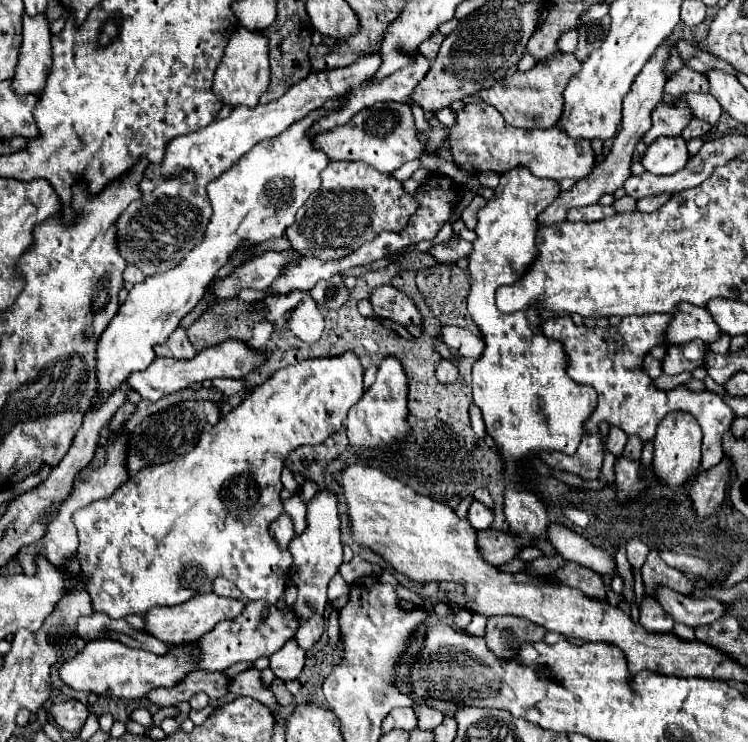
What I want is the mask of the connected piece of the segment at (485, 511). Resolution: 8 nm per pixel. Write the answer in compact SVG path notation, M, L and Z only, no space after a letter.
M473 499L471 507L469 507L469 511L467 511L467 519L469 519L469 523L471 523L477 531L489 529L491 523L493 523L493 511L491 511L485 503Z

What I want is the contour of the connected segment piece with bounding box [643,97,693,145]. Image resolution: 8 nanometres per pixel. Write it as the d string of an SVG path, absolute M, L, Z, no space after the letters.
M683 97L677 99L677 105L663 105L663 103L659 103L655 107L655 111L653 111L653 125L643 135L643 143L651 145L657 137L679 135L687 127L687 123L691 121L691 117L693 117L693 113L687 107Z

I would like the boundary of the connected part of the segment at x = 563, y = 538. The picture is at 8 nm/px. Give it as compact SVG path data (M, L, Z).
M549 523L547 541L553 545L557 555L575 561L587 569L593 569L601 575L613 575L617 569L615 559L607 549L591 545L583 535L567 529L561 523Z

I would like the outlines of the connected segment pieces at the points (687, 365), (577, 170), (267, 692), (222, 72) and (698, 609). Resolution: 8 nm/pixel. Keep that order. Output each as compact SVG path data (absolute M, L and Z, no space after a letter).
M669 345L667 347L667 355L663 359L663 371L667 375L677 375L683 371L693 371L695 367L701 365L701 359L691 361L683 355L683 345Z
M483 101L467 103L459 111L457 125L453 129L433 129L427 135L419 135L419 139L423 143L429 141L433 151L439 147L441 141L449 139L455 163L459 165L459 169L465 169L469 173L483 173L483 171L505 173L515 167L527 167L539 179L561 181L569 177L579 181L589 177L595 167L595 153L591 149L591 141L571 141L557 125L551 129L533 129L533 131L515 129L507 125L507 121L497 109L485 105Z
M249 669L249 671L243 671L239 675L235 675L231 679L231 693L235 695L247 695L247 697L253 697L257 701L261 701L263 705L267 705L271 711L277 711L279 709L279 701L275 697L275 693L263 685L261 681L261 671L257 669Z
M239 27L231 35L231 39L225 47L225 55L219 63L219 69L215 71L213 91L221 99L223 105L229 105L229 107L239 107L239 105L255 107L259 103L259 97L267 91L267 87L269 87L267 39L257 31L249 31L245 27Z
M657 587L657 599L659 599L661 607L675 621L681 621L691 627L713 623L729 611L729 605L725 605L713 597L691 599L691 597L683 597L681 593L667 589L667 587Z

